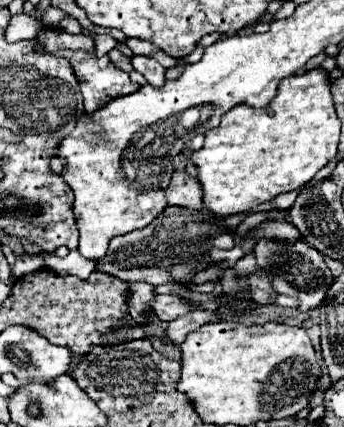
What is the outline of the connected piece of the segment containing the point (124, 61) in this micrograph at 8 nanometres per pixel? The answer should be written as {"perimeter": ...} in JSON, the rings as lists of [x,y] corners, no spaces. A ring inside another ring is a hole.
{"perimeter":[[[113,49],[113,51],[109,51],[109,57],[111,57],[111,61],[119,67],[119,69],[123,69],[123,71],[127,71],[127,73],[131,73],[133,71],[133,65],[131,65],[131,59],[129,57],[125,57],[119,49]]]}

